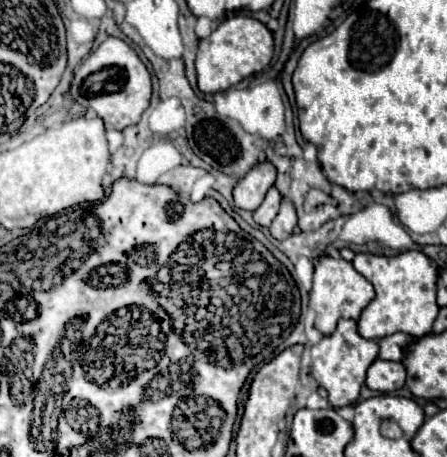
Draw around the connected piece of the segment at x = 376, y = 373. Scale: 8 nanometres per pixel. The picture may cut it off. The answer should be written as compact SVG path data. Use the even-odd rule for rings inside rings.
M377 359L367 371L367 387L381 393L391 393L405 387L405 365L395 361Z

